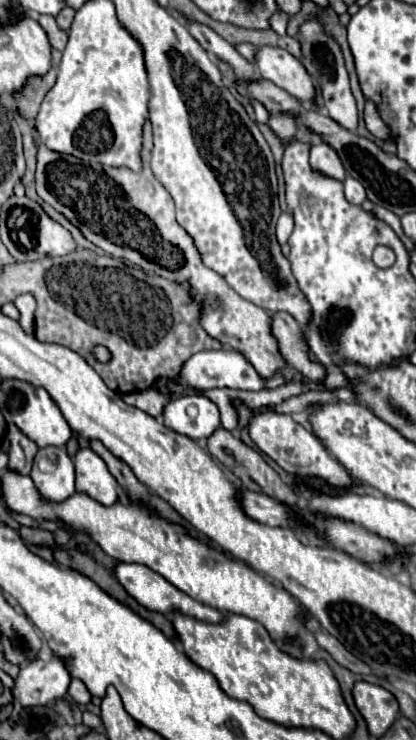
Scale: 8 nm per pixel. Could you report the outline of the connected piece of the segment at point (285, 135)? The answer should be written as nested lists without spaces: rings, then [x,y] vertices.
[[[286,113],[284,115],[270,115],[268,125],[284,141],[290,141],[296,133],[296,119],[292,115],[286,115]]]

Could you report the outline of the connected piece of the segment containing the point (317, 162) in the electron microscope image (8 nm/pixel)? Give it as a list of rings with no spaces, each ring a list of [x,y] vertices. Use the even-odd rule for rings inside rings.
[[[320,143],[310,149],[310,165],[312,169],[316,169],[316,173],[324,173],[326,177],[332,177],[336,181],[344,181],[346,177],[342,161],[338,159],[336,151],[326,143]]]

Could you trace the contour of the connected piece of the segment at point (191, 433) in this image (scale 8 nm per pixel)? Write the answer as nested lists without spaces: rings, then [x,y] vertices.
[[[184,395],[164,407],[164,421],[170,429],[190,439],[208,439],[220,427],[220,413],[208,397]]]

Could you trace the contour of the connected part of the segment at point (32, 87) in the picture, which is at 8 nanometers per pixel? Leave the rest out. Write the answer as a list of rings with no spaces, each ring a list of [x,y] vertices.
[[[56,49],[52,51],[52,61],[54,61],[54,63],[52,63],[52,69],[50,69],[46,75],[42,75],[42,77],[32,77],[32,79],[26,83],[26,87],[24,87],[20,93],[14,95],[14,103],[16,103],[18,111],[20,111],[28,121],[34,121],[34,115],[36,115],[36,111],[38,111],[44,95],[50,91],[50,87],[52,87],[54,81],[56,81],[56,65],[58,65],[58,61],[60,61],[60,53],[58,53]]]

